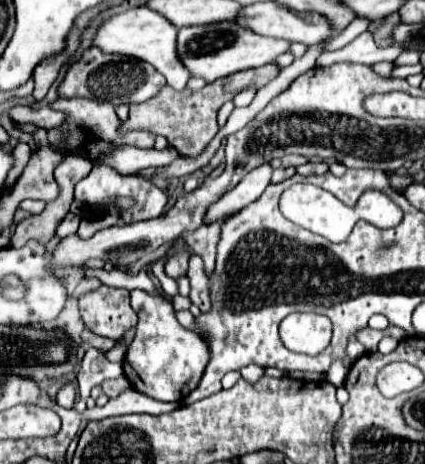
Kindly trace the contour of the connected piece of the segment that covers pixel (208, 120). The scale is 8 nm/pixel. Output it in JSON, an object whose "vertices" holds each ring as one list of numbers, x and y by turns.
{"vertices":[[268,64,262,68,242,70,242,72,226,76,226,78,214,80,196,92,192,92,190,88,184,88,182,92,172,92,172,88,166,84,154,98,150,98,144,104,138,104,136,106,138,114,132,118,132,122,124,122,122,128,126,128,126,130,150,130,154,134,162,134,168,138,170,148,174,148,178,152,178,156,198,158,218,132,216,114,218,114,220,106,226,100,232,100,248,84,248,80,258,82,260,78,266,78,266,82,268,82,270,78,274,78,274,74,278,74,276,64]]}

